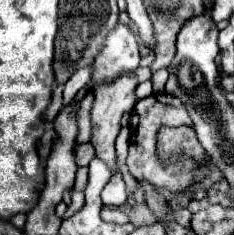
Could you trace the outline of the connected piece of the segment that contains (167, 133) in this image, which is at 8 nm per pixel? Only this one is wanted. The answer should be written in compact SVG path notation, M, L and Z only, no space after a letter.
M191 126L161 128L161 132L157 132L157 156L169 160L177 152L187 154L193 160L203 160L205 150L199 144L195 130Z

